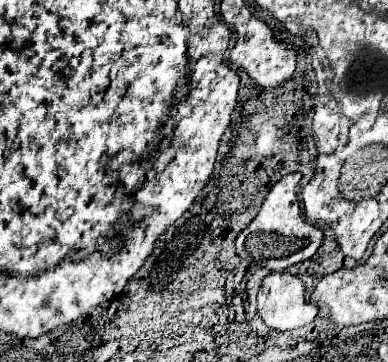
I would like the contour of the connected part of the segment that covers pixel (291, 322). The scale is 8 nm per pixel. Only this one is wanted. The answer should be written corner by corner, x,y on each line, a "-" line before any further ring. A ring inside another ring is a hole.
269,273
263,279
257,293
257,313
269,329
291,331
291,329
309,325
317,315
317,307
311,305
309,299
305,297
305,287
299,277
291,273

